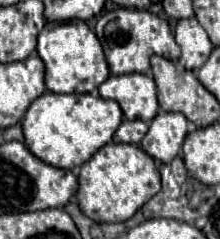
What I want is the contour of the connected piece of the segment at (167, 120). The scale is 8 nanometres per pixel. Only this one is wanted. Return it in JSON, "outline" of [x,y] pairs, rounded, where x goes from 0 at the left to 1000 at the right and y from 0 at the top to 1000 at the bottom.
{"outline":[[[723,464],[650,590],[632,598],[659,640],[677,640],[723,682],[777,682],[850,565],[850,498],[832,473],[777,473],[777,464]]]}

